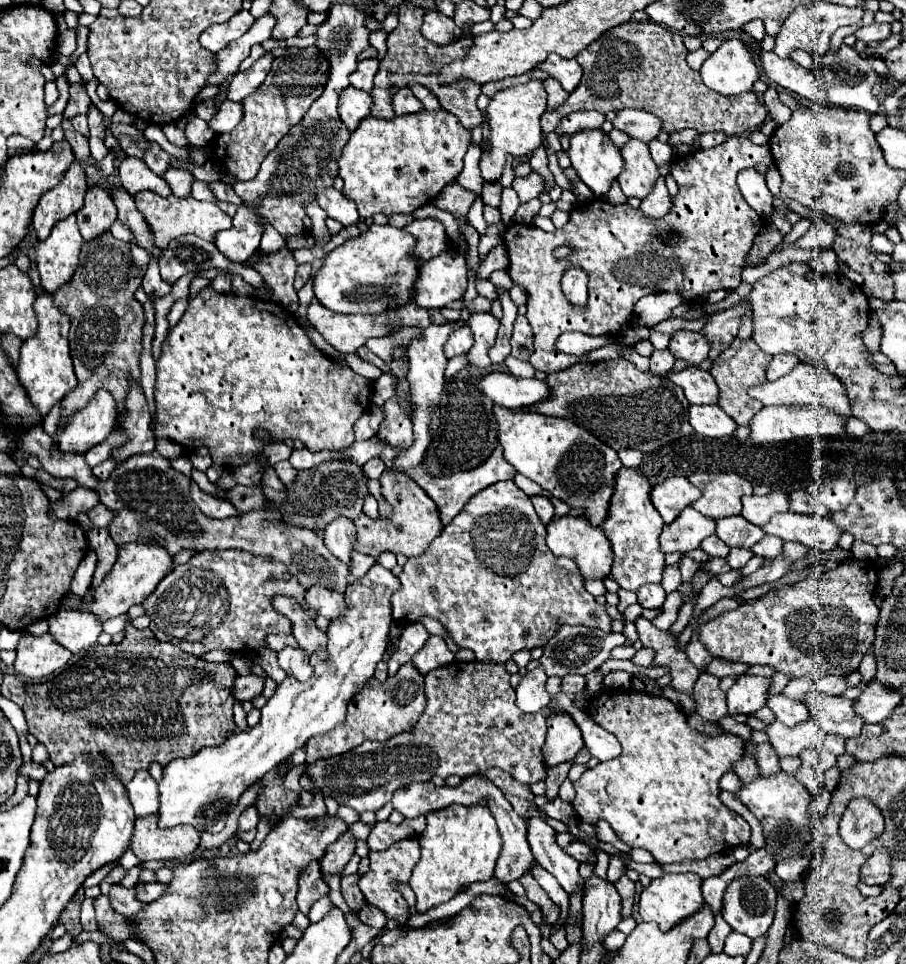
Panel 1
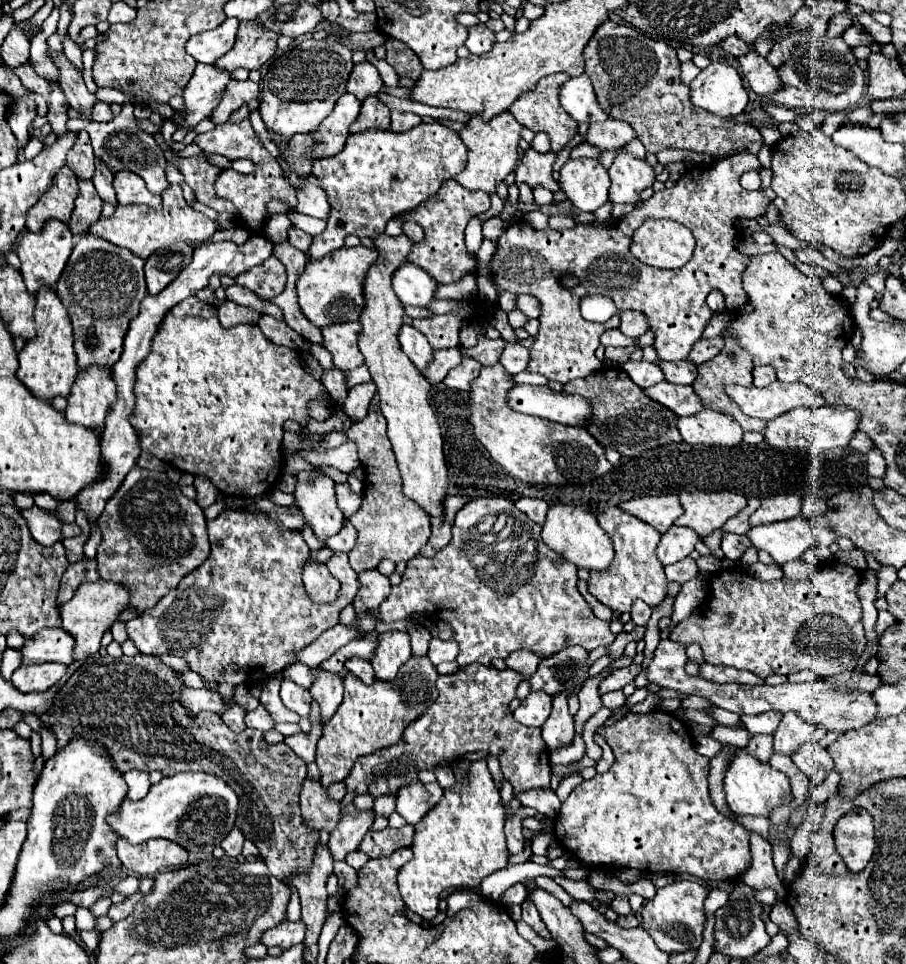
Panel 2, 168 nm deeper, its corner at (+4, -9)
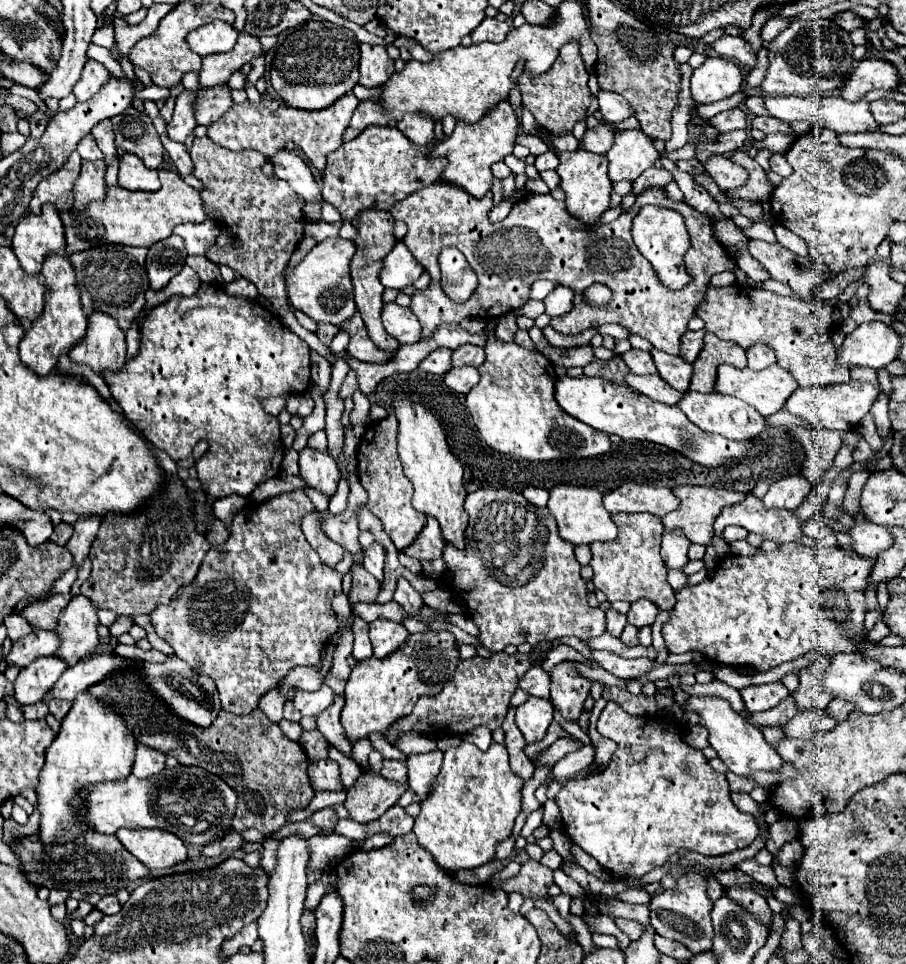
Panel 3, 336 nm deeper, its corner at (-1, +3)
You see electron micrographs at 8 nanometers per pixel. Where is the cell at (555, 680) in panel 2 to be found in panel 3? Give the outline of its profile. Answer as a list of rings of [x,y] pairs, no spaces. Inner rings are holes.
[[[532,666],[520,678],[520,688],[524,688],[528,694],[538,698],[548,698],[548,692],[550,692],[548,686],[550,686],[550,674],[542,666]]]

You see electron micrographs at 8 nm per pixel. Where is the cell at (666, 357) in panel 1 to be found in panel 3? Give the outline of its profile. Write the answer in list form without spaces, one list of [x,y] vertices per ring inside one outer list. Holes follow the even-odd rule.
[[[628,350],[622,354],[622,360],[626,362],[626,366],[630,368],[632,374],[658,374],[654,360],[650,356],[650,352],[642,352],[642,350]]]

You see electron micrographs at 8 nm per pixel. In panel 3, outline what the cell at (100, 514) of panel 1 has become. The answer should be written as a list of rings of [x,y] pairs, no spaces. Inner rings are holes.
[[[60,522],[60,524],[56,524],[54,534],[50,536],[50,540],[56,542],[56,544],[66,544],[66,540],[72,538],[72,534],[74,534],[74,526],[66,524],[66,522]]]

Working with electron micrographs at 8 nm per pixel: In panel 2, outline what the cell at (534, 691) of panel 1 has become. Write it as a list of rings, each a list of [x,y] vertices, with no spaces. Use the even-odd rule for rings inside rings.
[[[531,692],[513,712],[515,720],[529,728],[541,728],[551,712],[551,696],[545,692]]]

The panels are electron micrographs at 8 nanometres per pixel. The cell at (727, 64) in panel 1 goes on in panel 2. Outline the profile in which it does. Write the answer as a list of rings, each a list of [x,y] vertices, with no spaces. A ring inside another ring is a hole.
[[[711,62],[689,88],[691,104],[717,116],[741,114],[749,102],[739,72],[725,62]]]

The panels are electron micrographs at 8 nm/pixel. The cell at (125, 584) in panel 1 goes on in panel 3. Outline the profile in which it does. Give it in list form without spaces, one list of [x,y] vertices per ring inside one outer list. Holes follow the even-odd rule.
[[[82,594],[74,596],[58,618],[56,634],[62,644],[56,650],[56,656],[64,658],[68,666],[88,658],[100,646],[98,626],[98,606]]]

